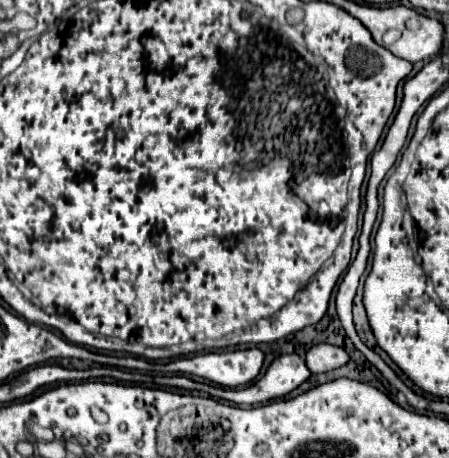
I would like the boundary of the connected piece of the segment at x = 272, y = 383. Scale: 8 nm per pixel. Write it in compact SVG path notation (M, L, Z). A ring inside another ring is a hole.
M282 354L268 366L266 374L260 380L256 380L254 384L250 384L246 388L234 388L234 390L232 388L220 388L220 386L206 384L206 382L194 382L192 378L186 378L186 376L156 376L154 384L186 388L186 390L198 390L198 392L210 394L212 398L222 398L222 400L228 400L228 402L234 402L234 404L260 404L260 402L276 400L276 398L282 398L282 396L290 394L292 390L296 390L308 378L310 378L310 372L308 372L308 366L304 364L302 356L298 356L298 354Z

